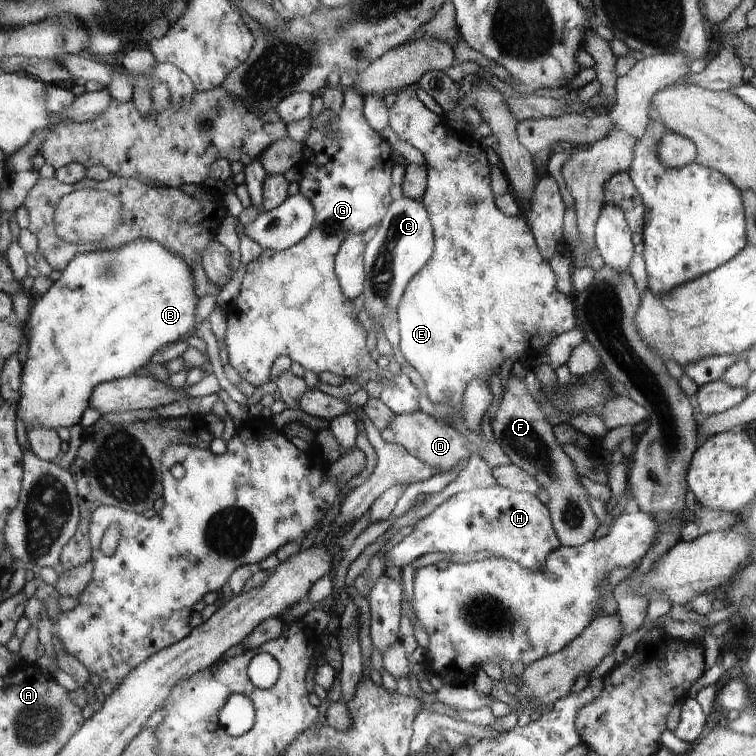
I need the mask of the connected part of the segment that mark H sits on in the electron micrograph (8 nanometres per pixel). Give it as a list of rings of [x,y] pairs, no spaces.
[[[500,485],[490,488],[475,488],[470,492],[459,492],[443,502],[426,518],[418,520],[411,534],[404,537],[396,544],[392,551],[386,553],[385,566],[388,564],[396,565],[399,568],[411,564],[421,555],[427,553],[450,553],[454,555],[477,553],[480,557],[485,555],[515,561],[531,572],[543,571],[552,552],[560,546],[560,541],[554,532],[550,510],[543,504],[535,494],[522,491],[512,491]]]

